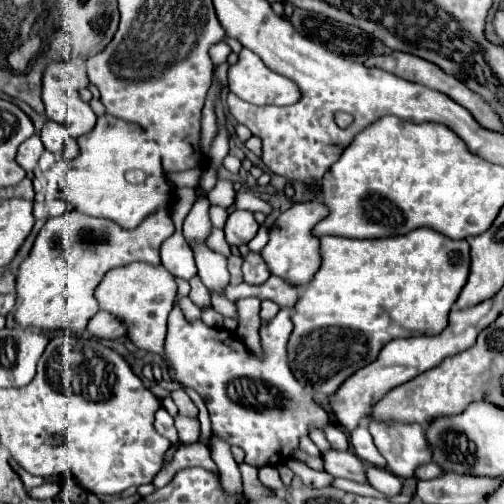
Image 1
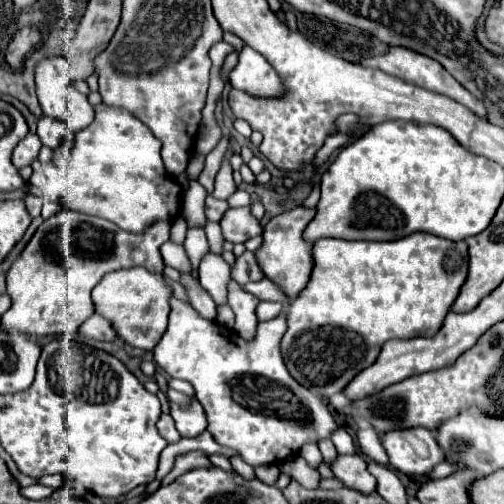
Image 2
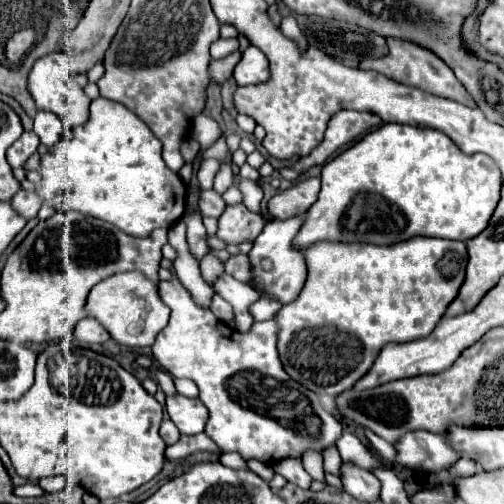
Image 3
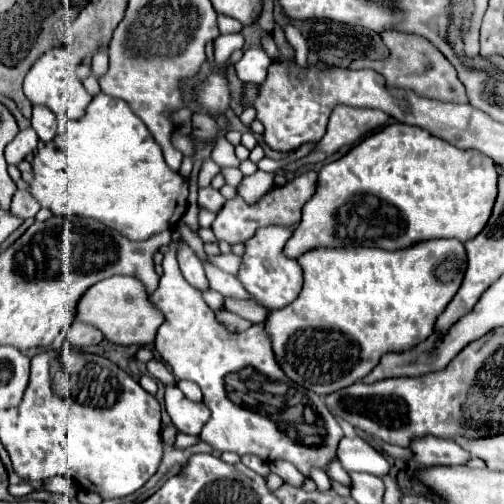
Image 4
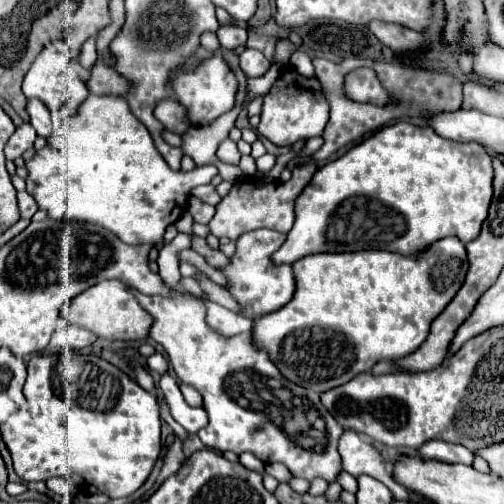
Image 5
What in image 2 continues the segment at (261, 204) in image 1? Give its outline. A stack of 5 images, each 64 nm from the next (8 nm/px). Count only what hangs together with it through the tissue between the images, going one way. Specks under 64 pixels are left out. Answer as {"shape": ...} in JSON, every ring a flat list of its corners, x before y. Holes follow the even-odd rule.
{"shape":[[238,188,230,198,228,198,230,206,248,206,250,204,250,194,242,188]]}

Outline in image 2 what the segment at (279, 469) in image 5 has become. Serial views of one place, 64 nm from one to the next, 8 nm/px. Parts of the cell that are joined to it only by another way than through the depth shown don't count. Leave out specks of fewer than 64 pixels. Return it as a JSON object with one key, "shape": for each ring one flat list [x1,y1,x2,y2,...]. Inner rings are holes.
{"shape":[[292,456,284,462,280,462,278,468,282,474,288,474,292,480,302,484,304,488,316,488,320,482,320,474,316,470,312,470,302,456]]}

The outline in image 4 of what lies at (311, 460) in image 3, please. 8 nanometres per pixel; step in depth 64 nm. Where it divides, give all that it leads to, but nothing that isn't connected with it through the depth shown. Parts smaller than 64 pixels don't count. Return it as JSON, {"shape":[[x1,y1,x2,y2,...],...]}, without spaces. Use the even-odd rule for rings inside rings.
{"shape":[[314,468,314,470,310,472,310,478,316,482,316,488,318,488,320,492,330,490,330,478,328,478,328,474,326,474,326,472,322,472,322,470]]}

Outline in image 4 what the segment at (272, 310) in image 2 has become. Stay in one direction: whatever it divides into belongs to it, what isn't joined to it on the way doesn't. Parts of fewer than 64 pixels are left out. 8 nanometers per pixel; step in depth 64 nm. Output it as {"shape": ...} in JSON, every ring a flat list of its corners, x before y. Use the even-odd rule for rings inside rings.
{"shape":[[224,298,224,308,228,308,230,312,244,316,252,322,264,322,264,316,268,316,268,310,256,302,250,300,234,300,234,298]]}

